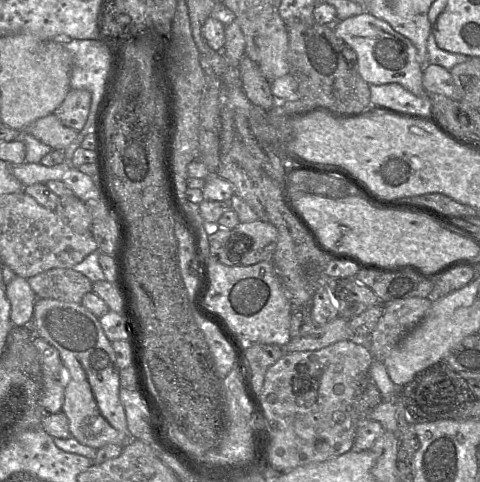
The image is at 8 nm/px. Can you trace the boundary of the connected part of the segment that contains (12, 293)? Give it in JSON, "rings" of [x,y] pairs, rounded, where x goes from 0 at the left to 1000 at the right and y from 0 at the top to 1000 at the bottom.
{"rings":[[[31,573],[13,591],[13,614],[23,631],[21,662],[29,676],[60,676],[69,658],[73,624],[79,618],[69,606],[58,579]]]}

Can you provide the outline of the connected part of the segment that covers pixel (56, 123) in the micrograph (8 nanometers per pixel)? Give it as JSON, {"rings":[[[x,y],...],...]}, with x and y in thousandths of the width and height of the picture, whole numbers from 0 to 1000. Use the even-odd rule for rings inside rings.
{"rings":[[[113,234],[75,249],[50,274],[123,311],[140,307],[163,282],[163,272],[135,261]]]}

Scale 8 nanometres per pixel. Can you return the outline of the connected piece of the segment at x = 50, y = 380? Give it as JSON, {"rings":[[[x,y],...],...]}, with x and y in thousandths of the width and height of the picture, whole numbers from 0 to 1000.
{"rings":[[[81,697],[69,701],[69,712],[83,737],[90,780],[83,838],[98,857],[129,855],[142,768],[133,761],[123,728],[113,718]]]}

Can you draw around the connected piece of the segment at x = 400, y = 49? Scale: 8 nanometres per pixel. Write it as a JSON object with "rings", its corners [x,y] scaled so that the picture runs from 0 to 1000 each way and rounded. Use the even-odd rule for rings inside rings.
{"rings":[[[760,25],[750,31],[733,33],[723,39],[717,39],[713,44],[702,44],[700,39],[690,48],[690,50],[679,50],[679,52],[690,52],[694,56],[696,68],[702,79],[710,81],[719,91],[723,91],[742,112],[744,116],[744,145],[750,158],[756,162],[758,168],[763,168],[769,176],[798,176],[798,174],[810,174],[810,172],[827,172],[848,185],[852,191],[863,195],[865,199],[883,199],[885,189],[879,176],[879,160],[881,160],[881,141],[879,133],[871,127],[871,114],[869,114],[869,102],[865,93],[846,77],[840,73],[831,71],[825,66],[810,48],[806,48],[800,41],[788,39],[779,33],[775,33],[771,27]]]}

